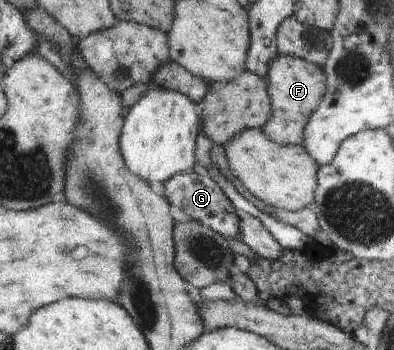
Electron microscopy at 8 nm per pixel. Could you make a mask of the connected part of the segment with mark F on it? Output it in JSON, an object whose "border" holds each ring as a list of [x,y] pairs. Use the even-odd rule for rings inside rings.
{"border":[[[280,56],[271,63],[265,76],[272,112],[262,127],[263,132],[273,142],[282,145],[302,146],[304,127],[311,114],[321,105],[327,91],[327,77],[320,66],[304,59]]]}

